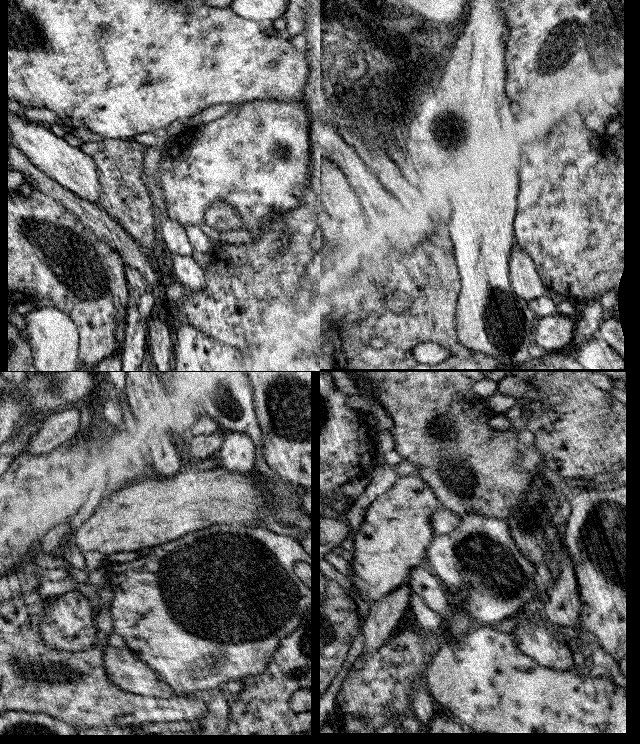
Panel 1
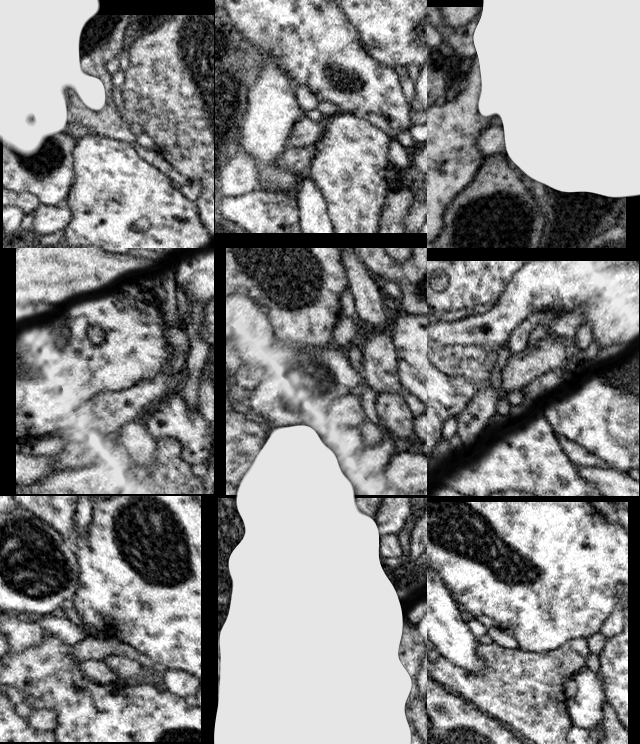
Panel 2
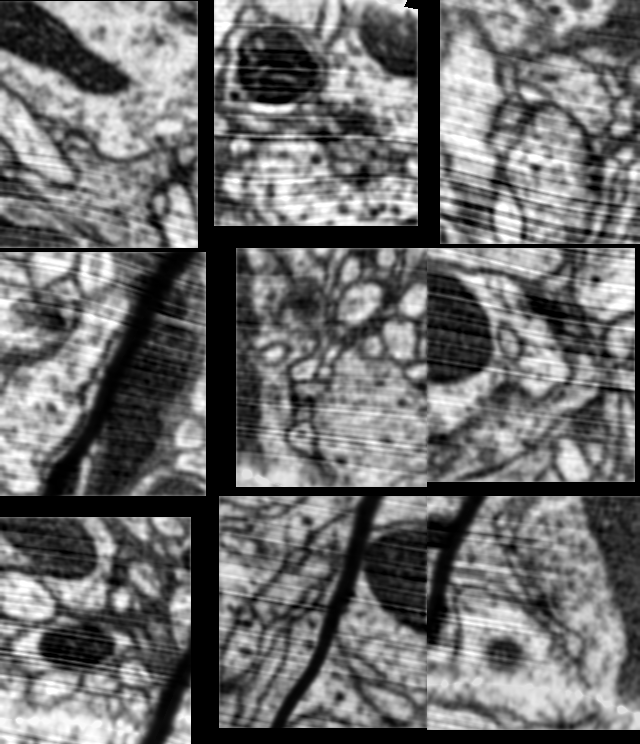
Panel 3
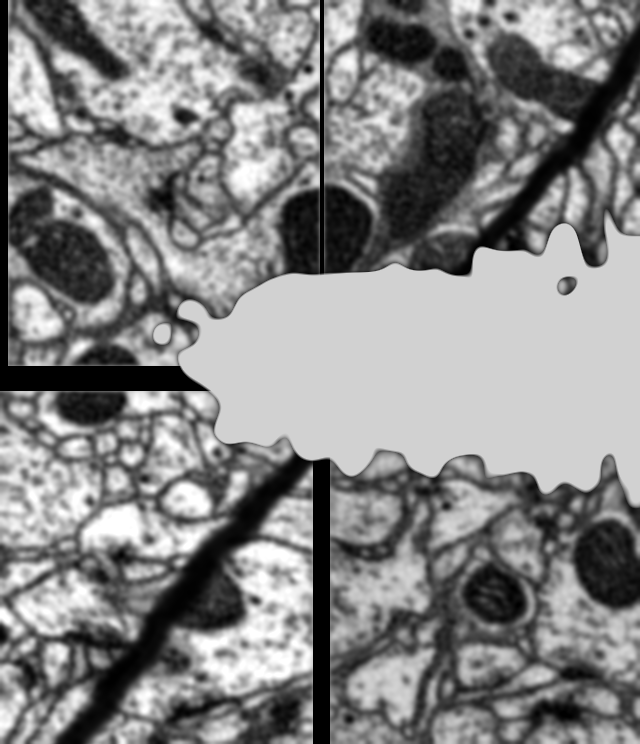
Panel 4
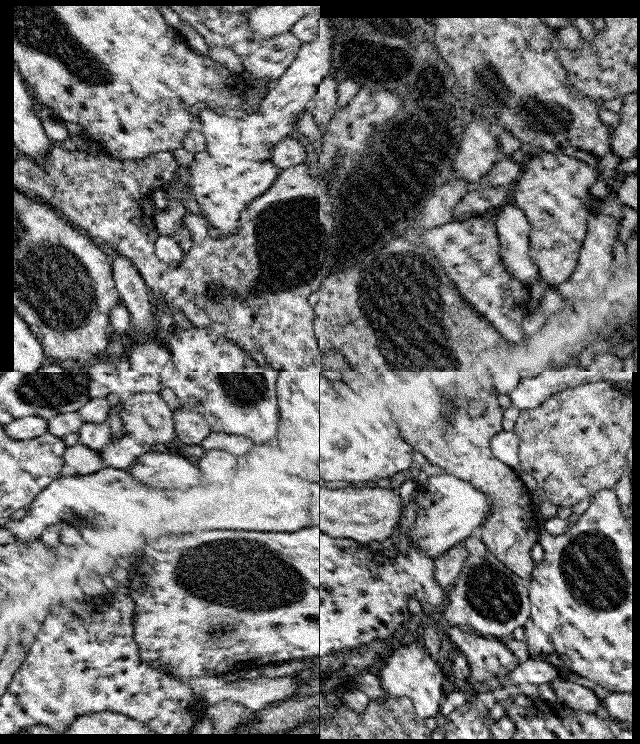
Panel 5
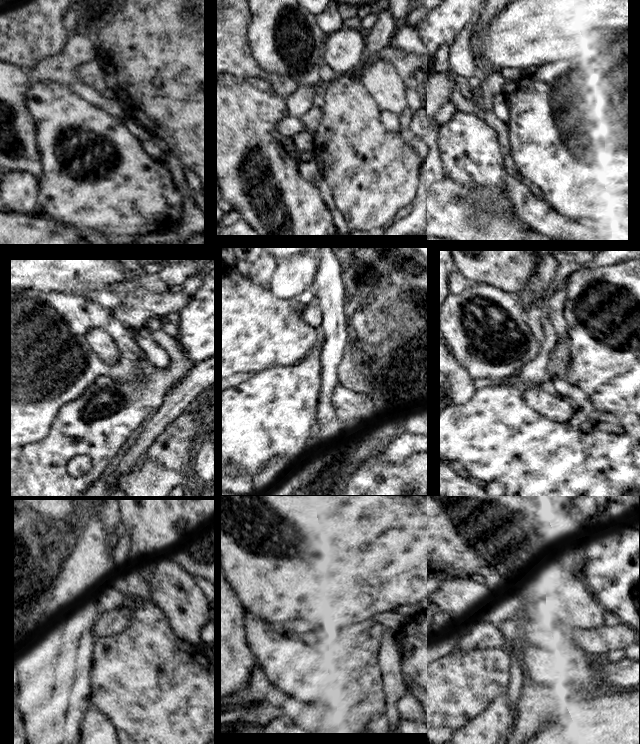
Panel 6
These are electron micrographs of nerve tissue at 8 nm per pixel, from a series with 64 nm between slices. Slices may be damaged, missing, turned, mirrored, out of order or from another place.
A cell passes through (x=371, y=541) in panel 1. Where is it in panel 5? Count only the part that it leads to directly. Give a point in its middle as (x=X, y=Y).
(x=448, y=509)

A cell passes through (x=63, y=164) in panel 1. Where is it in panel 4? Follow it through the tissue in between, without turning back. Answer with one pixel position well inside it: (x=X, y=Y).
(x=28, y=89)

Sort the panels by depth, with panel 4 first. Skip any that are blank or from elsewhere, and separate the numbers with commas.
4, 5, 2, 3, 6, 1

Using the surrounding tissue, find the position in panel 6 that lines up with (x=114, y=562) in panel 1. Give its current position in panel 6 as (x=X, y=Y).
(x=505, y=79)

